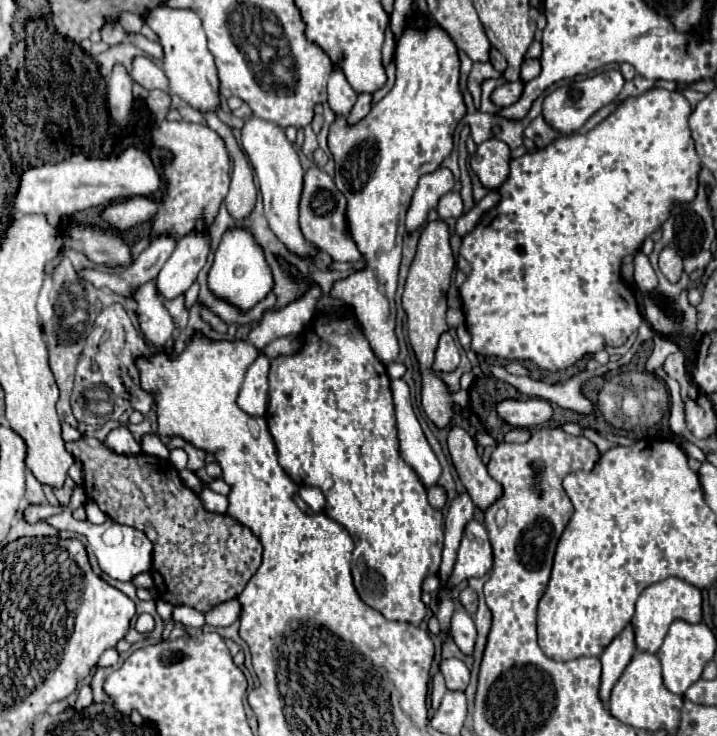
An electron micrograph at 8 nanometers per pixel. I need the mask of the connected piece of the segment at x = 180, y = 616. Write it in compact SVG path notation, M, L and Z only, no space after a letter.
M176 606L174 608L174 622L182 626L192 626L192 628L202 628L205 625L203 613L198 612L192 606Z

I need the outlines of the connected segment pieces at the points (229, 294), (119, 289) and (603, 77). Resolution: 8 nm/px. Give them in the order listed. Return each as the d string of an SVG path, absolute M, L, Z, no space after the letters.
M232 226L224 232L218 250L214 252L214 264L208 270L208 290L238 308L242 314L250 312L252 306L262 302L274 288L274 276L266 262L262 246L254 240L254 234L248 228Z
M160 236L122 274L110 274L96 268L82 268L76 274L82 280L94 284L96 288L110 288L112 292L124 296L126 300L134 300L134 294L142 284L156 280L160 268L174 252L174 246L176 246L176 240L172 236Z
M608 70L608 72L596 74L592 78L584 78L580 82L570 84L570 86L556 88L552 94L548 94L544 100L542 114L548 120L548 124L554 126L558 132L574 134L594 112L598 112L602 106L614 102L616 96L620 94L622 86L624 86L624 78L618 70Z

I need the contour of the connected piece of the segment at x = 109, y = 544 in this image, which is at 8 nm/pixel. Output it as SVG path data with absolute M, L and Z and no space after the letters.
M76 486L73 494L70 498L69 504L64 508L62 514L53 515L52 518L46 518L48 524L52 524L54 528L58 530L72 530L76 534L84 534L98 558L98 564L102 568L104 574L108 574L110 578L114 580L120 580L120 582L132 582L138 574L142 572L150 572L152 568L152 542L136 528L130 528L130 526L118 526L116 522L112 520L106 520L104 524L96 526L88 520L80 522L76 520L72 515L73 512L79 507L83 506L87 499L86 493L84 493L84 488L81 486Z

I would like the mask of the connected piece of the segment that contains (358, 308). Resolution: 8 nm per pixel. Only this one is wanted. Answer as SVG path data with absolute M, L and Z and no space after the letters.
M422 12L426 20L424 26L416 24L416 14L410 16L408 26L404 26L398 46L396 46L396 84L394 88L372 106L366 118L356 124L348 124L344 116L336 116L328 132L328 148L336 162L336 186L344 192L348 200L348 226L350 234L356 240L360 252L364 254L366 268L354 272L352 276L338 280L332 288L332 298L340 298L346 304L354 306L356 318L360 322L360 330L370 342L370 348L378 356L382 364L390 364L398 356L398 340L394 334L396 324L396 304L394 292L398 284L398 268L402 256L402 238L406 232L404 216L410 206L412 194L420 176L434 172L440 168L442 160L452 152L452 134L456 124L466 114L464 96L460 92L460 58L458 48L450 34L440 28L432 18Z

